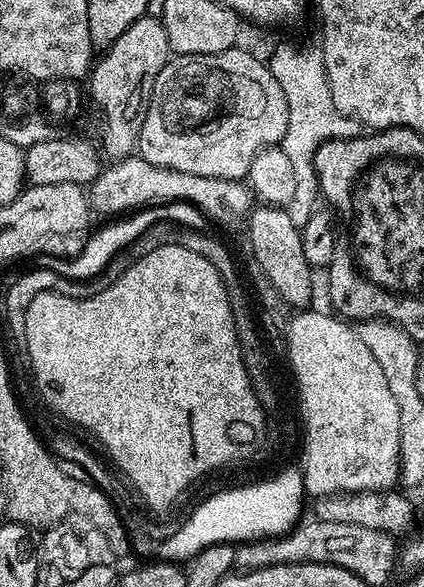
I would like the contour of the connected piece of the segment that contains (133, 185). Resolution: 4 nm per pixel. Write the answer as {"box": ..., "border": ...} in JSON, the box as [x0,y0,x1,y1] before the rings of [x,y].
{"box":[89,153,253,224],"border":[[[132,153],[126,159],[110,162],[104,166],[96,179],[89,184],[89,198],[92,208],[107,217],[119,217],[124,213],[134,212],[150,204],[173,204],[176,200],[191,203],[197,210],[202,211],[212,224],[231,223],[234,219],[242,220],[252,210],[253,192],[246,182],[237,179],[218,179],[217,177],[197,177],[193,173],[177,173],[173,169],[165,169],[145,161],[138,154]]]}

